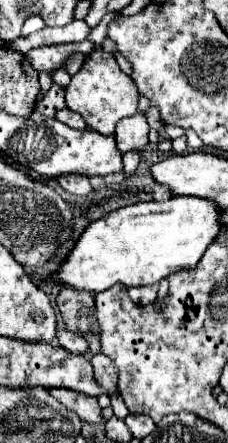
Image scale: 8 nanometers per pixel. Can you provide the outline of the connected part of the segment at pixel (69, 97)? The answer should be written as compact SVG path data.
M94 28L92 34L88 36L88 40L94 42L98 48L86 56L86 62L80 68L80 72L72 76L72 82L66 88L66 106L78 112L90 130L96 130L100 134L114 134L114 128L122 118L136 114L138 90L132 78L120 70L114 56L102 50L104 38L106 38L106 28L100 32L96 32Z

